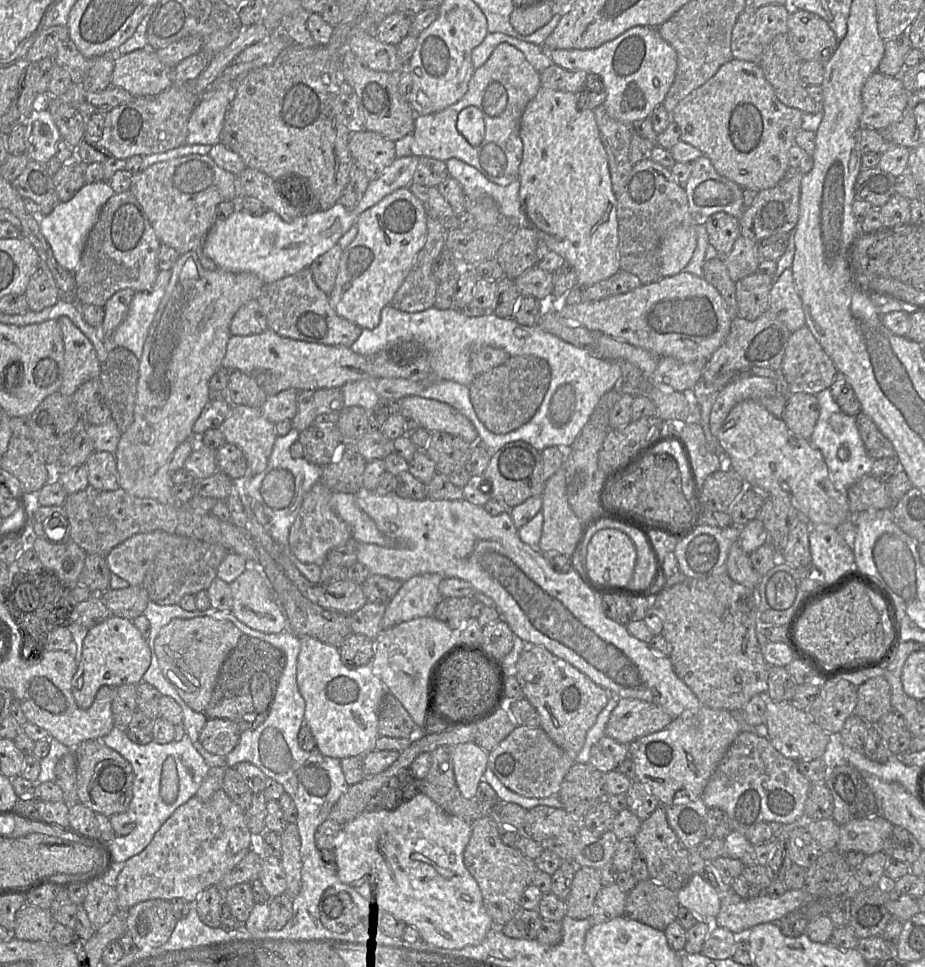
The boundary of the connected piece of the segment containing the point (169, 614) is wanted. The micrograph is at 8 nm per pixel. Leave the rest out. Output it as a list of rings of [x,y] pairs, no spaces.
[[[149,600],[143,615],[146,616],[150,623],[148,646],[151,654],[151,664],[143,675],[142,681],[148,680],[149,684],[151,684],[152,682],[155,683],[155,680],[159,679],[159,673],[157,672],[157,676],[154,678],[151,677],[156,671],[156,663],[158,663],[157,655],[155,652],[155,639],[160,629],[174,618],[195,618],[197,616],[202,616],[202,611],[187,611],[178,604],[159,605]]]

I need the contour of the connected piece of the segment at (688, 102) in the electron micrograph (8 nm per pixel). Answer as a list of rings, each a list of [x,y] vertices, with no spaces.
[[[732,58],[727,63],[723,64],[715,73],[715,75],[711,77],[706,83],[693,90],[677,104],[671,113],[671,120],[676,122],[679,126],[680,140],[699,149],[703,153],[703,156],[709,158],[715,170],[720,175],[736,183],[741,188],[754,188],[755,190],[761,191],[774,187],[781,180],[789,168],[789,150],[791,146],[795,144],[795,136],[797,132],[802,129],[802,115],[803,113],[800,110],[788,107],[779,101],[772,86],[766,80],[759,65],[752,62],[736,60]]]

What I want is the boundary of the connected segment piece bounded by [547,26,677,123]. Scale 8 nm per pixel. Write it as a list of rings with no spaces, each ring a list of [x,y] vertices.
[[[634,26],[624,33],[593,49],[555,49],[547,51],[554,65],[569,71],[583,70],[599,75],[606,90],[602,104],[610,118],[633,123],[648,118],[653,110],[662,105],[677,70],[677,54],[657,29]]]

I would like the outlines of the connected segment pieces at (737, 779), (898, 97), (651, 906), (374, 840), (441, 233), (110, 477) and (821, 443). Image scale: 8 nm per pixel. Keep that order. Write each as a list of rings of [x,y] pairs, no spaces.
[[[741,731],[710,777],[702,800],[708,808],[724,811],[732,831],[745,835],[752,825],[758,823],[787,825],[804,820],[810,785],[811,782],[799,771],[797,762],[778,752],[767,737]]]
[[[878,70],[862,88],[861,127],[881,130],[901,120],[907,106],[907,92],[900,77],[886,76]]]
[[[646,879],[627,893],[624,916],[664,931],[677,919],[679,908],[677,891]]]
[[[419,794],[409,801],[405,801],[395,810],[363,811],[353,820],[342,826],[340,840],[334,848],[336,854],[336,873],[343,883],[358,892],[371,908],[384,909],[389,911],[394,917],[399,917],[408,925],[415,927],[422,936],[422,939],[435,946],[461,949],[466,946],[481,943],[488,932],[494,927],[493,921],[489,916],[484,902],[481,889],[464,864],[464,850],[472,834],[471,824],[465,820],[444,812],[426,794]]]
[[[427,217],[427,239],[412,269],[392,298],[391,305],[405,312],[419,312],[434,306],[438,282],[432,267],[445,249],[448,234],[438,221]]]
[[[94,451],[85,462],[89,485],[98,490],[118,489],[116,458],[108,451]]]
[[[824,389],[816,394],[819,405],[819,417],[809,442],[818,449],[827,465],[832,483],[842,495],[847,495],[849,488],[864,476],[870,475],[873,459],[865,450],[858,432],[855,417],[841,411],[831,395],[830,389]]]

